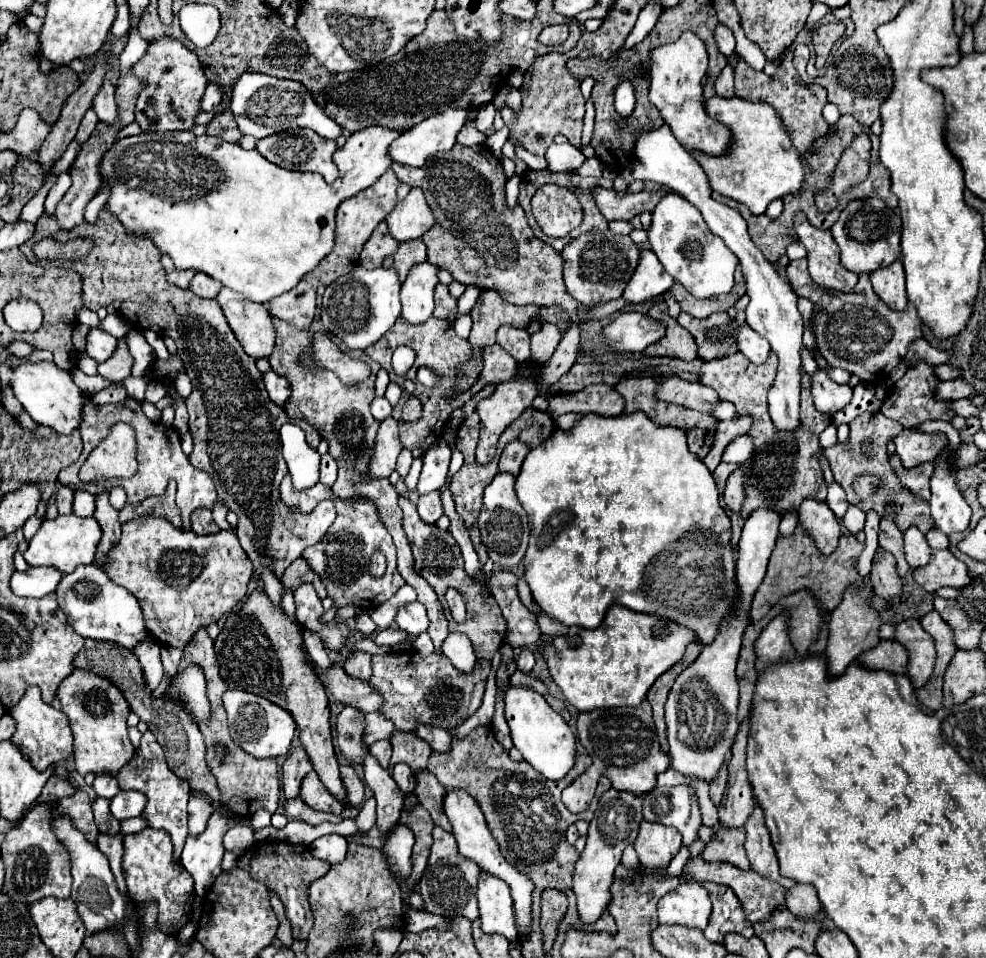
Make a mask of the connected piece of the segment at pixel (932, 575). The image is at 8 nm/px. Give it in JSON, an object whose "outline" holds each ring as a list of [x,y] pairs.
{"outline":[[[948,549],[932,551],[932,559],[928,565],[914,569],[914,581],[924,587],[928,593],[938,591],[940,587],[964,589],[970,585],[966,563],[958,561]]]}

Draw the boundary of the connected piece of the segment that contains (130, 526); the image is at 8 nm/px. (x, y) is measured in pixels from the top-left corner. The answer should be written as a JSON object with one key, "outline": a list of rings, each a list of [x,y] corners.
{"outline":[[[138,517],[126,523],[122,541],[110,551],[108,559],[110,563],[104,565],[104,571],[116,585],[128,589],[140,601],[148,633],[162,645],[178,649],[184,649],[198,629],[208,627],[230,613],[246,597],[252,577],[250,559],[242,551],[236,533],[220,531],[216,535],[196,535],[194,531],[176,529],[166,519],[158,517]]]}

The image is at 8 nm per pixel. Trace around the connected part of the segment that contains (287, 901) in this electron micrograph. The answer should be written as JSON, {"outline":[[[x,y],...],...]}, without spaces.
{"outline":[[[256,841],[250,849],[246,849],[236,859],[236,867],[248,871],[256,881],[264,883],[268,889],[272,889],[280,897],[280,901],[286,907],[288,921],[292,925],[292,937],[306,939],[312,929],[312,913],[310,913],[306,889],[312,881],[326,875],[330,865],[322,859],[316,859],[310,847],[306,845],[294,845],[288,841]]]}

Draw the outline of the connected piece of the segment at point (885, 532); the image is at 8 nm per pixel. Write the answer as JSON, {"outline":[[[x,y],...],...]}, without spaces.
{"outline":[[[886,517],[884,521],[880,521],[880,547],[890,551],[896,557],[896,571],[900,577],[904,577],[910,567],[904,559],[904,537],[900,529],[894,525],[892,517]]]}

